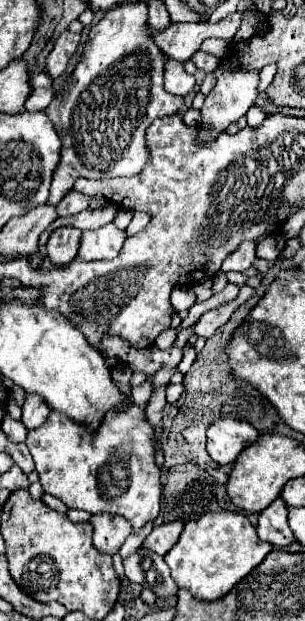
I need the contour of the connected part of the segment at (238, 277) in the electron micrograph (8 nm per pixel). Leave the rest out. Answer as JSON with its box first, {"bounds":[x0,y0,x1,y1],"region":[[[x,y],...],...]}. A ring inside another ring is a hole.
{"bounds":[225,267,255,287],"region":[[[251,267],[251,269],[247,269],[247,271],[227,271],[225,275],[227,275],[227,279],[229,279],[231,283],[237,283],[237,285],[241,287],[251,275],[255,275],[255,269]]]}

